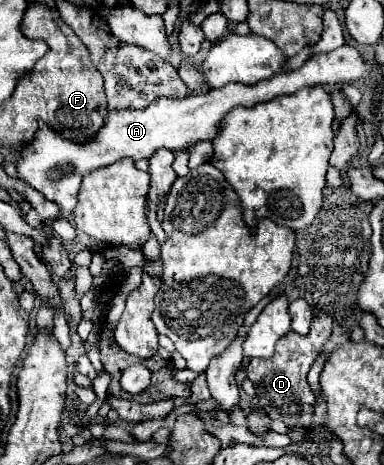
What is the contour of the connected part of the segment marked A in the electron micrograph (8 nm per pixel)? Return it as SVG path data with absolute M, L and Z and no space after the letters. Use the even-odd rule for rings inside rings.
M342 45L340 49L328 53L328 55L314 55L310 57L300 69L292 73L278 73L272 79L266 79L256 85L242 85L242 83L228 83L226 87L220 87L218 91L208 91L200 95L188 95L186 99L168 99L158 97L152 101L144 111L108 111L102 129L96 133L96 137L84 145L78 145L70 139L64 139L58 131L48 127L46 123L38 125L38 131L26 147L20 149L16 171L18 179L28 183L32 189L42 193L48 201L56 203L66 219L70 219L70 213L76 207L78 187L86 173L112 165L120 159L148 159L156 149L166 147L170 151L186 149L190 143L196 141L210 141L210 135L214 135L214 127L222 121L222 115L226 115L230 109L244 105L254 107L258 103L270 101L280 95L292 95L294 91L302 87L314 87L314 85L334 85L334 83L350 83L360 77L364 77L368 71L368 65L360 57L360 53L350 47Z

